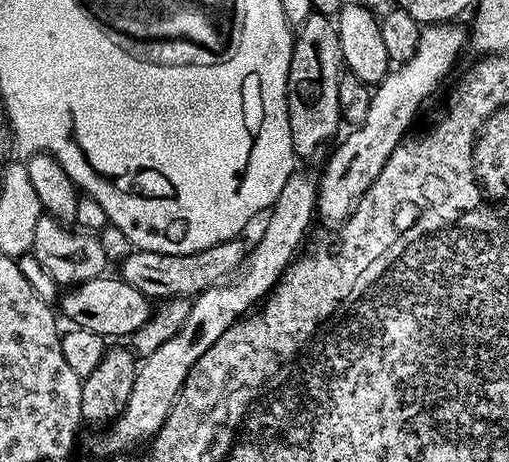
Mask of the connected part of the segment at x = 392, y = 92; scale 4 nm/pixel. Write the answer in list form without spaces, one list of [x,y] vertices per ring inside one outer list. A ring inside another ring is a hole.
[[[453,20],[450,22],[434,22],[428,25],[425,25],[423,29],[421,29],[420,35],[418,36],[418,48],[414,52],[414,56],[410,58],[410,60],[406,62],[401,62],[395,68],[389,69],[388,75],[383,78],[382,81],[375,83],[374,89],[372,90],[372,99],[370,100],[370,109],[366,112],[366,120],[362,120],[362,124],[355,128],[349,129],[347,132],[348,135],[344,138],[344,143],[341,144],[340,147],[337,148],[336,151],[333,152],[332,156],[328,160],[328,167],[324,170],[324,176],[318,180],[318,193],[316,196],[316,212],[319,218],[319,221],[324,221],[326,225],[332,226],[331,228],[338,228],[341,226],[344,221],[351,216],[354,212],[354,208],[361,202],[363,198],[366,197],[368,189],[370,188],[370,184],[374,184],[378,180],[378,172],[382,172],[382,168],[386,168],[386,160],[390,160],[390,156],[394,152],[394,148],[398,148],[400,143],[404,141],[406,135],[409,133],[408,130],[412,126],[412,121],[416,118],[416,113],[420,110],[420,105],[423,104],[424,101],[427,100],[428,97],[431,96],[432,93],[435,92],[436,89],[439,88],[440,85],[444,82],[444,77],[447,76],[448,73],[451,72],[452,69],[456,66],[456,61],[460,58],[460,53],[463,52],[464,46],[466,50],[466,43],[469,41],[470,34],[467,29],[464,30],[460,27],[461,23],[459,21]]]

